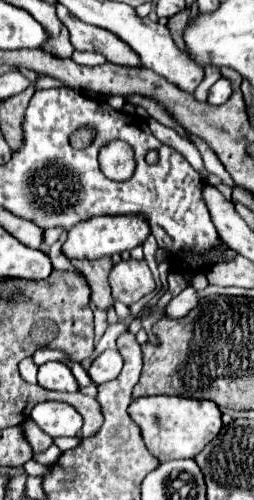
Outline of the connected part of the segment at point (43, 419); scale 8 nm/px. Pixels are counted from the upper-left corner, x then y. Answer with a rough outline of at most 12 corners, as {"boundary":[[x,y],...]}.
{"boundary":[[57,400],[35,404],[31,418],[51,438],[79,436],[83,418]]}

